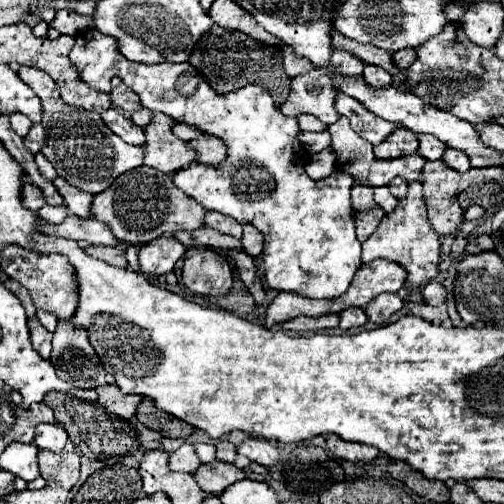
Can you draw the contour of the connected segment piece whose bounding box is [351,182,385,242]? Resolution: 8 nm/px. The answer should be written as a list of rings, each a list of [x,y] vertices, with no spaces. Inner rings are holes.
[[[355,184],[351,190],[353,208],[355,208],[355,224],[357,224],[357,238],[363,242],[371,236],[371,232],[377,228],[385,212],[377,208],[373,200],[373,186],[369,184]]]

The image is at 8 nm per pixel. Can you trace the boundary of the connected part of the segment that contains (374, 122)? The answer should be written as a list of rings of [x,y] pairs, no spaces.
[[[339,94],[337,110],[339,110],[339,114],[347,116],[349,122],[351,122],[351,128],[357,134],[361,134],[361,138],[371,142],[373,146],[383,142],[397,128],[397,124],[379,118],[377,114],[369,112],[363,104],[359,104],[357,100],[353,100],[353,98],[345,96],[345,94]]]

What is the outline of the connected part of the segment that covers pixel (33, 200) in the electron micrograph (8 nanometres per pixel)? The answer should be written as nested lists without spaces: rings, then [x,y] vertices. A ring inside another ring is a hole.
[[[27,180],[23,182],[23,188],[21,188],[21,200],[23,200],[23,206],[29,208],[31,212],[37,212],[41,206],[45,206],[45,198],[41,196],[41,190],[33,188],[33,184],[29,184]]]

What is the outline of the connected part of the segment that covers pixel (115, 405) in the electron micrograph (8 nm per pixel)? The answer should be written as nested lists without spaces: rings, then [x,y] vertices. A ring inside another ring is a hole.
[[[105,384],[105,386],[99,386],[97,388],[97,394],[99,394],[99,404],[111,412],[111,414],[117,414],[121,418],[131,418],[137,410],[137,404],[141,402],[141,396],[137,394],[123,394],[117,384]]]

